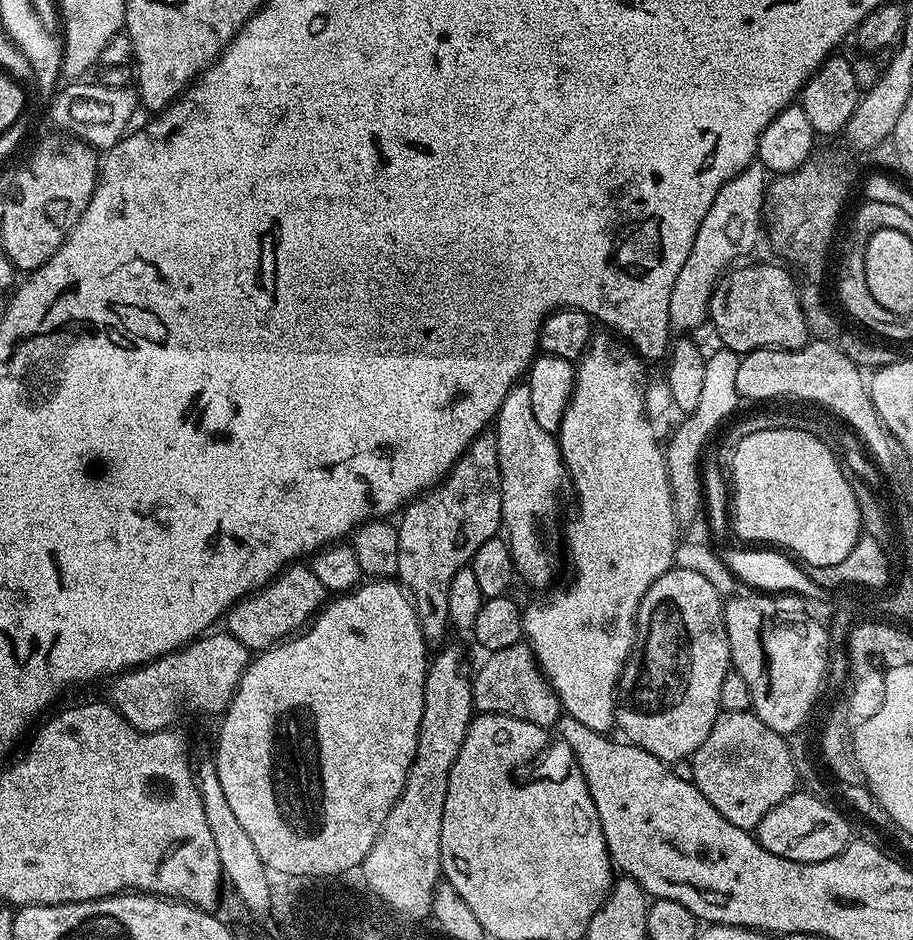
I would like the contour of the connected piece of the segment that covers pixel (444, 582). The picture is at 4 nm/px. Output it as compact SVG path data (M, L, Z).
M481 434L436 487L415 497L399 513L396 576L412 601L424 643L429 646L443 645L444 635L450 632L446 606L450 578L469 567L478 546L501 531L499 482L495 435Z

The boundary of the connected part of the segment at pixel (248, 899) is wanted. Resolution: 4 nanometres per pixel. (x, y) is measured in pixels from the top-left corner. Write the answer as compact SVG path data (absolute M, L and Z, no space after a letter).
M208 758L194 768L198 794L202 798L202 806L206 810L206 822L210 825L210 834L214 838L214 847L218 850L220 870L225 881L232 883L245 906L252 912L264 912L273 907L273 877L270 869L262 862L258 850L254 850L254 842L250 842L250 834L242 830L242 822L238 822L230 802L226 802L226 793L222 790L222 782L218 782L218 770L215 759Z

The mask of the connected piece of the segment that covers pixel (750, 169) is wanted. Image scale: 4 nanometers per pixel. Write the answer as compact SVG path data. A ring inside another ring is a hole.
M753 162L747 164L737 176L730 178L722 190L718 190L718 198L714 198L710 210L706 210L706 218L702 218L698 226L698 234L694 234L694 246L690 246L686 263L682 270L678 270L674 290L670 290L670 326L673 333L692 334L700 323L708 320L712 291L737 263L735 260L746 255L755 246L759 236L761 239L764 197L769 183L770 176L764 165Z

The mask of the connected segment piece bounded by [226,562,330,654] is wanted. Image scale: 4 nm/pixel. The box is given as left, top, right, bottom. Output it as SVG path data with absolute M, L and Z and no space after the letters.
M293 562L272 577L265 588L233 604L226 613L226 631L238 638L249 653L259 654L299 633L325 607L330 594L318 582L311 567L304 562Z

